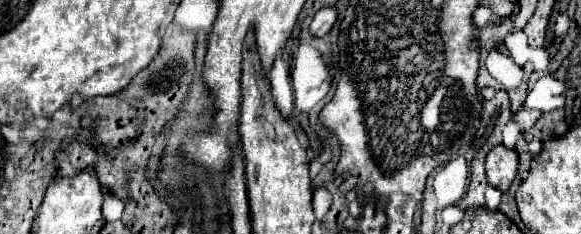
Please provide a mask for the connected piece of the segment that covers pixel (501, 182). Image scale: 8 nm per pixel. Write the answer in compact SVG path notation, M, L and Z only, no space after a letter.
M503 144L491 148L485 158L485 170L489 184L499 188L501 192L507 192L513 178L517 176L517 152L505 148Z

